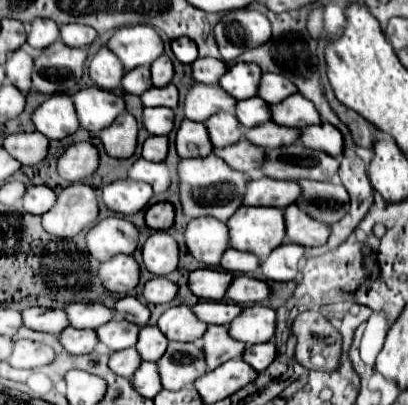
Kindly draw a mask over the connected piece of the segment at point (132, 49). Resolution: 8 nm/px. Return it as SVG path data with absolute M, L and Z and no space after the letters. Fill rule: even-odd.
M125 26L115 30L107 42L107 48L117 54L125 70L151 66L151 62L163 54L163 42L159 34L145 26Z

